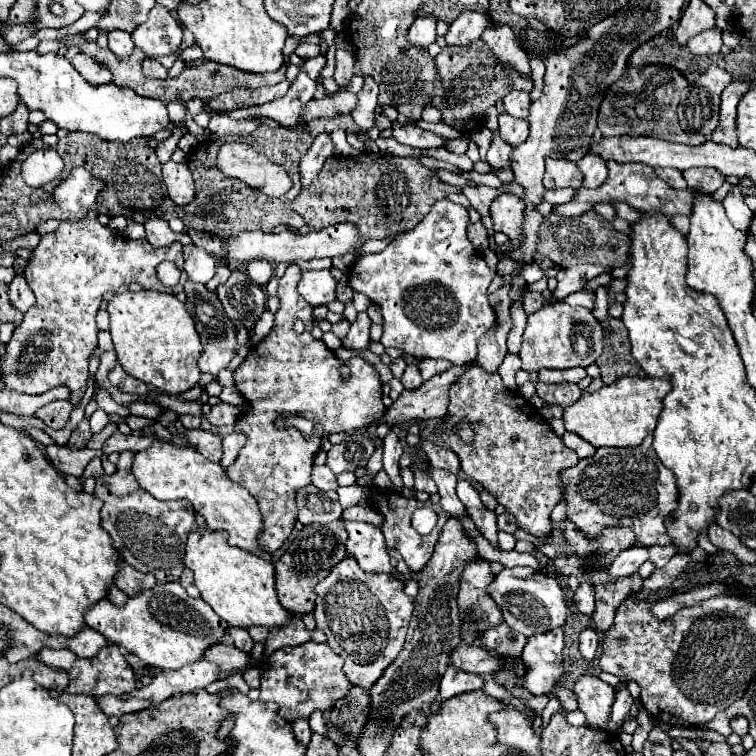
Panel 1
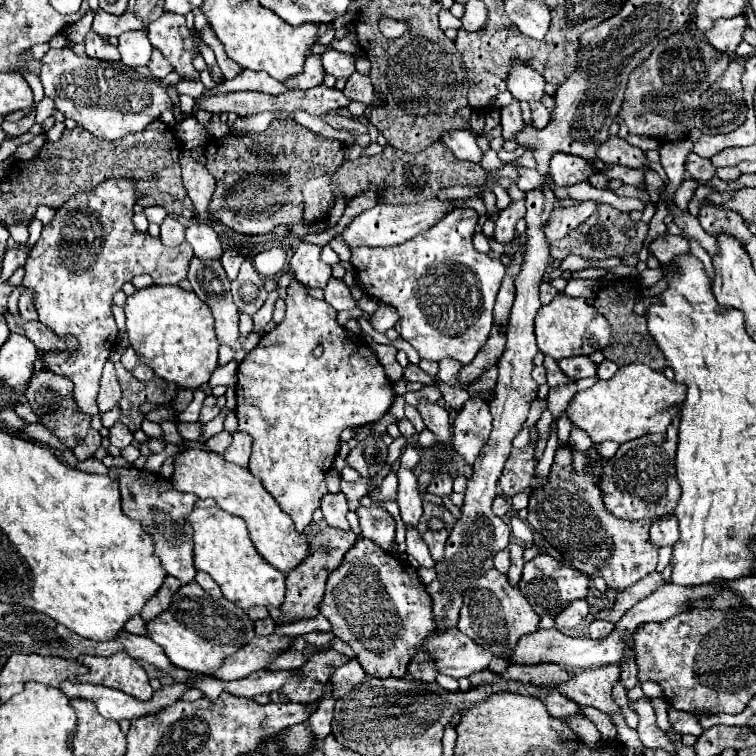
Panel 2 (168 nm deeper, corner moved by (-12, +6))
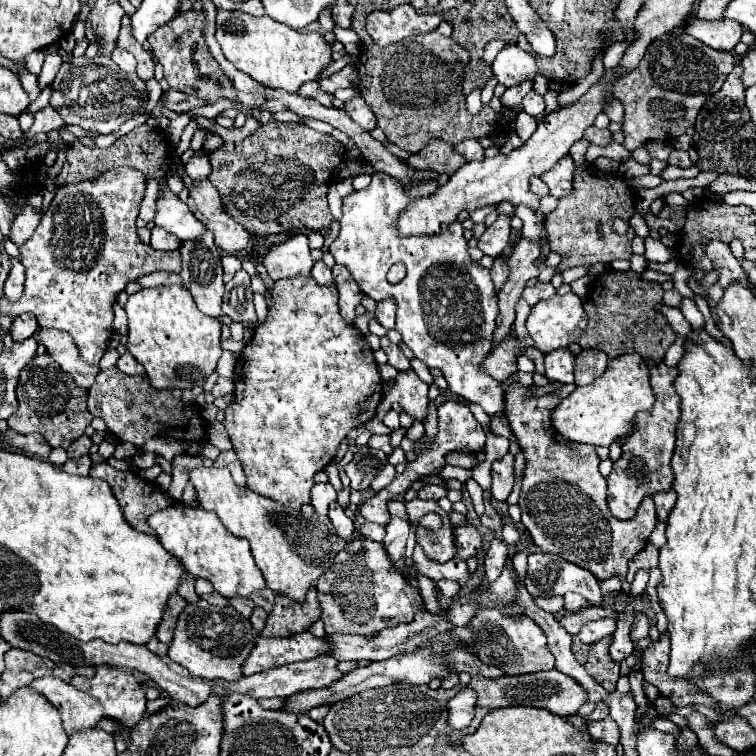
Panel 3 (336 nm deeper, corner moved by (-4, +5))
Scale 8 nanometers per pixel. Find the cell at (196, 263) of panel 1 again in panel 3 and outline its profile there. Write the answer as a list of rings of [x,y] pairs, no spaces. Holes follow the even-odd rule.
[[[168,189],[164,193],[158,193],[158,211],[154,223],[176,235],[182,243],[196,241],[206,231],[206,227],[190,213],[186,203],[182,203]]]

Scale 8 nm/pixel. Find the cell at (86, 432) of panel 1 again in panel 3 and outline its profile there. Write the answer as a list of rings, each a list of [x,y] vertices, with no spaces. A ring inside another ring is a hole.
[[[82,435],[78,437],[66,451],[68,451],[68,457],[82,457],[82,455],[88,455],[88,449],[92,445],[92,439],[88,435]]]

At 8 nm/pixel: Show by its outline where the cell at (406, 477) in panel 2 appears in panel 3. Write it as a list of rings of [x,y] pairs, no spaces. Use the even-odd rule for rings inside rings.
[[[392,517],[392,521],[386,525],[386,537],[384,537],[384,547],[388,551],[388,555],[392,557],[394,565],[398,571],[404,573],[404,563],[402,563],[402,557],[404,557],[404,547],[406,547],[406,539],[410,535],[410,523],[406,519],[398,519],[398,517]]]

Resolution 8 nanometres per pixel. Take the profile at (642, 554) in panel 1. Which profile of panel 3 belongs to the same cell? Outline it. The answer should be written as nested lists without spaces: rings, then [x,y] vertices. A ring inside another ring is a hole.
[[[670,489],[666,493],[656,493],[654,497],[654,503],[656,503],[656,519],[660,523],[666,523],[670,511],[674,509],[674,503],[676,503],[676,493]]]

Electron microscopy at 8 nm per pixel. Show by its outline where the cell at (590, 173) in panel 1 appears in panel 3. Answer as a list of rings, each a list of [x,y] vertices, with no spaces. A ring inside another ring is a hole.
[[[708,241],[708,245],[704,245],[704,253],[708,253],[712,267],[718,271],[718,283],[722,287],[728,287],[732,281],[738,281],[740,285],[750,287],[746,281],[746,273],[742,271],[738,259],[732,255],[732,251],[726,243]]]

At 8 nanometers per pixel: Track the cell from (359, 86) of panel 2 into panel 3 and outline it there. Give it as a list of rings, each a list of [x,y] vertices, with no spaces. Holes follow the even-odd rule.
[[[352,97],[350,101],[346,101],[344,103],[344,111],[360,125],[360,127],[364,127],[364,129],[374,129],[376,127],[376,117],[374,117],[374,113],[370,111],[370,107],[366,105],[366,101],[364,101],[364,97]]]

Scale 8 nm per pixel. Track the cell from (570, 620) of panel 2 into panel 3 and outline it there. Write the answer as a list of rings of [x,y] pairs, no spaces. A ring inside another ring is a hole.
[[[566,593],[564,595],[564,609],[566,609],[566,613],[576,613],[576,611],[584,609],[586,605],[588,605],[588,601],[582,595],[578,595],[578,593]]]

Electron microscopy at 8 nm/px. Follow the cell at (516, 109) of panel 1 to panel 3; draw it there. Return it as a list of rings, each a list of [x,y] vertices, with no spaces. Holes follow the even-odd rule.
[[[508,45],[492,61],[492,73],[498,83],[512,87],[520,85],[520,81],[534,81],[538,75],[538,67],[536,59],[530,53],[522,51],[520,47]]]

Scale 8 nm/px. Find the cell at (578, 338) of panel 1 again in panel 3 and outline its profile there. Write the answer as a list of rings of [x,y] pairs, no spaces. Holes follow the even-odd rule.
[[[566,293],[566,295],[554,295],[546,301],[540,301],[532,307],[528,319],[526,319],[526,329],[530,339],[534,341],[534,347],[540,349],[544,355],[560,349],[560,347],[568,347],[570,343],[576,343],[578,337],[584,333],[588,325],[588,315],[582,307],[582,301],[578,295],[574,293]]]

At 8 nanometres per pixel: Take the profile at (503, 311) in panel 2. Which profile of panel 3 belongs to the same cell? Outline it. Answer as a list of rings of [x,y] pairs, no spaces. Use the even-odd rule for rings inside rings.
[[[496,259],[492,265],[492,281],[494,281],[494,289],[496,293],[500,291],[500,287],[504,287],[504,281],[508,279],[508,265],[502,259]]]

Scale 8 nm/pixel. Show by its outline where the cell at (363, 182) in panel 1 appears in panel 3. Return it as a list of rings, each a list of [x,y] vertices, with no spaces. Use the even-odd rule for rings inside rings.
[[[440,139],[430,141],[430,145],[426,145],[420,153],[410,155],[402,161],[410,169],[434,171],[434,173],[444,173],[444,175],[452,175],[456,169],[460,169],[466,163],[464,157],[452,149],[452,145]]]

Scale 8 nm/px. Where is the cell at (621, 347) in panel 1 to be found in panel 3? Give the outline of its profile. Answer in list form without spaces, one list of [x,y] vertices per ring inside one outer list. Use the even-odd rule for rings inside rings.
[[[606,271],[594,279],[594,291],[584,303],[588,313],[588,329],[578,339],[584,349],[604,351],[610,359],[626,353],[640,353],[646,365],[660,365],[668,347],[674,343],[676,333],[670,323],[654,309],[662,303],[662,285],[642,279],[634,271]]]

